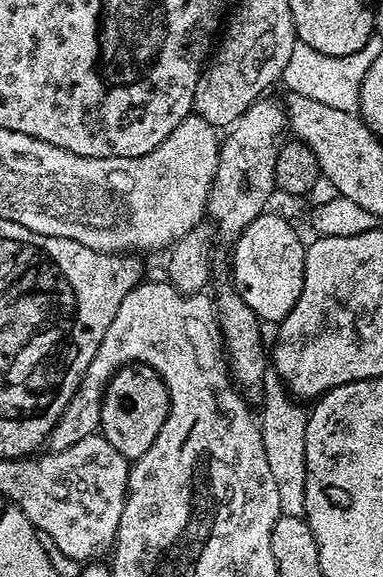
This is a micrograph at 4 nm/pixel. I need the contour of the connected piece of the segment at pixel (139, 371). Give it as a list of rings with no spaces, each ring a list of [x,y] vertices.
[[[127,364],[119,368],[104,388],[100,403],[99,431],[129,462],[136,462],[155,449],[168,418],[168,391],[164,379],[145,364]]]

